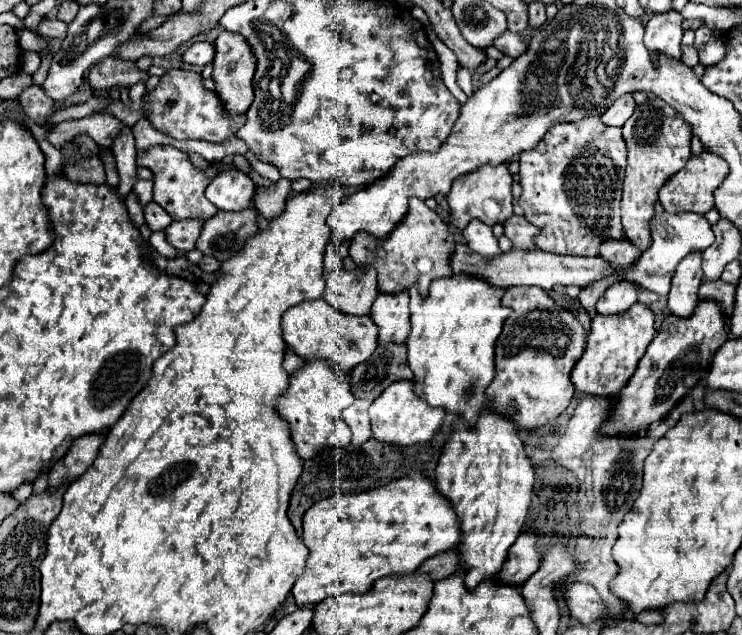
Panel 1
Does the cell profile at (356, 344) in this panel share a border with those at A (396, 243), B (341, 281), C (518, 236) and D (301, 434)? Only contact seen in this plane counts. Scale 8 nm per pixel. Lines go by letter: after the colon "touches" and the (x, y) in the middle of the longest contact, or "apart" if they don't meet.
A: apart
B: touches (341, 311)
C: apart
D: touches (329, 365)

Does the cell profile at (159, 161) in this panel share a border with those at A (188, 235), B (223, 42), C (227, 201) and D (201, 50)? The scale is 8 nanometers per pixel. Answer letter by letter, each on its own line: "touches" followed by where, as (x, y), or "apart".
A: touches (189, 218)
B: apart
C: touches (206, 197)
D: apart

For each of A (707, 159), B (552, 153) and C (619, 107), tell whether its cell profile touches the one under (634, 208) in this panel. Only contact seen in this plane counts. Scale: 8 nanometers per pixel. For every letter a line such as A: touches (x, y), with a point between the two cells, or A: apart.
A: touches (670, 177)
B: touches (622, 182)
C: touches (629, 116)

